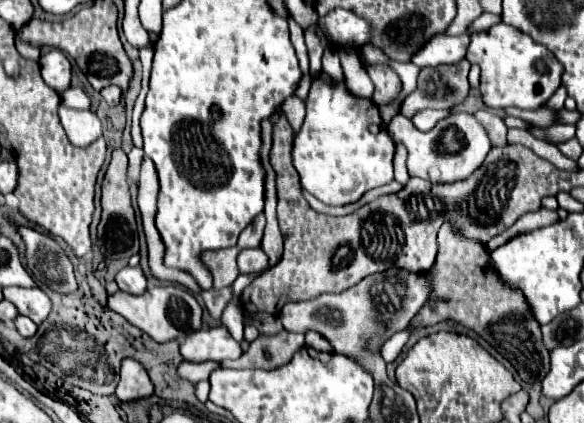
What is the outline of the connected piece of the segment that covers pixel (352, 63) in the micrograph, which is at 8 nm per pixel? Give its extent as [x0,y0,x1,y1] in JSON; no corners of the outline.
[340,47,374,99]

